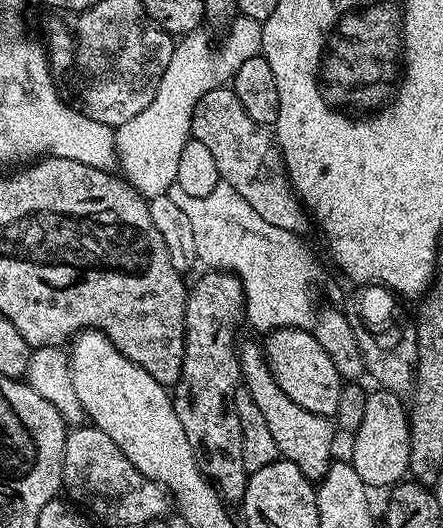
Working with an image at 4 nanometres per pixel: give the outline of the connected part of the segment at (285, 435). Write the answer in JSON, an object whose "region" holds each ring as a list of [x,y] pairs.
{"region":[[[249,340],[237,350],[237,361],[241,364],[241,380],[243,386],[251,394],[252,400],[259,405],[271,435],[275,438],[280,459],[295,462],[299,470],[311,481],[320,482],[327,474],[330,464],[334,463],[333,432],[335,424],[328,416],[311,414],[311,410],[303,410],[299,402],[291,402],[287,394],[279,387],[279,382],[269,372],[269,363],[265,360],[265,349],[260,343]]]}

